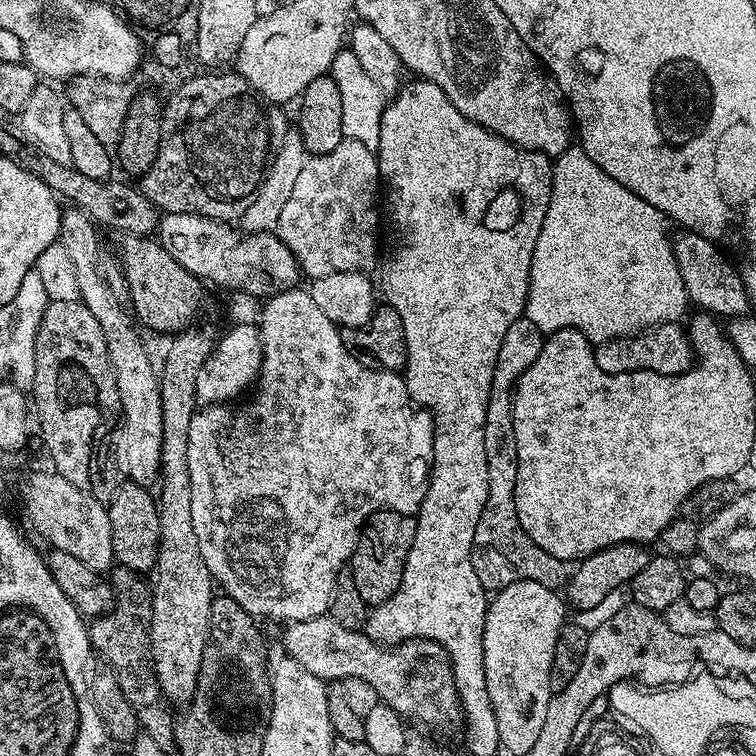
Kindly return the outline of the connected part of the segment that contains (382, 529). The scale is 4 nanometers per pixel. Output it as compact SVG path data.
M383 508L381 512L375 512L360 529L356 549L352 551L350 571L358 594L362 594L362 602L375 606L386 602L386 598L396 593L402 582L402 570L406 566L406 558L410 554L415 533L415 516L407 516L395 508Z

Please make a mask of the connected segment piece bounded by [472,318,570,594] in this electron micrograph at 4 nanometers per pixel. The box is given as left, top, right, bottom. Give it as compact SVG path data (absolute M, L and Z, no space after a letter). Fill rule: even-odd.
M527 318L515 320L510 330L498 346L498 358L494 362L494 378L486 406L484 423L484 441L486 442L486 506L482 506L482 518L478 518L478 530L474 530L472 543L472 561L478 574L478 582L489 593L495 594L500 589L510 586L510 582L529 580L542 582L547 588L563 589L568 583L570 568L565 561L554 554L546 554L538 542L534 542L522 530L518 522L518 510L514 506L514 486L518 482L518 446L514 442L514 414L512 413L512 393L516 391L518 378L530 366L542 350L546 336Z

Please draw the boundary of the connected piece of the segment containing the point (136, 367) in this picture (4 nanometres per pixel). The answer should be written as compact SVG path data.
M68 206L61 211L58 242L66 246L74 261L80 303L90 310L90 314L94 314L94 318L98 318L98 326L102 326L108 361L112 363L112 373L116 379L116 400L124 415L124 425L114 443L120 475L125 481L148 486L151 480L153 483L159 477L162 454L162 398L158 372L152 369L152 360L136 333L137 325L130 316L128 321L123 306L116 301L117 293L108 283L102 268L100 272L100 236L96 231L97 225L80 208Z

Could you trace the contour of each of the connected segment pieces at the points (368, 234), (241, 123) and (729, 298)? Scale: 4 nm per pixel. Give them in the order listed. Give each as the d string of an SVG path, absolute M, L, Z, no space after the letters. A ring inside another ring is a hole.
M345 138L329 154L309 155L276 227L277 236L294 253L296 263L307 277L316 279L326 274L346 272L368 274L377 267L380 258L378 192L381 190L380 163L376 153L356 139Z
M228 70L217 71L220 72L217 76L197 74L190 77L188 81L182 82L180 88L167 97L169 98L168 102L166 100L166 103L163 105L160 117L161 140L158 146L158 154L148 172L140 176L138 180L140 193L161 213L198 214L199 216L205 216L211 220L221 222L239 221L240 216L246 214L246 206L250 206L250 202L254 202L256 191L262 186L262 182L270 170L270 162L274 162L274 154L278 154L278 150L282 150L282 138L286 138L286 134L290 131L288 116L284 113L285 109L279 104L273 104L272 101L265 100L260 93L255 92L246 82L246 78L240 76L239 72L235 70L224 71Z
M687 230L677 233L672 240L672 253L678 262L678 274L682 274L682 286L686 286L689 301L695 307L697 304L716 316L724 316L723 318L739 318L745 315L749 311L750 301L737 265L724 260L725 253L713 240L707 240Z

